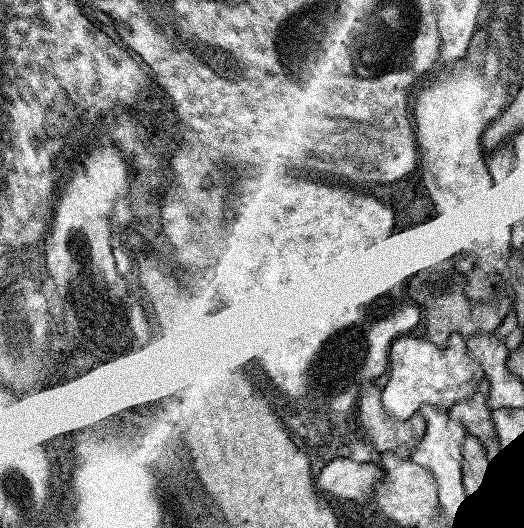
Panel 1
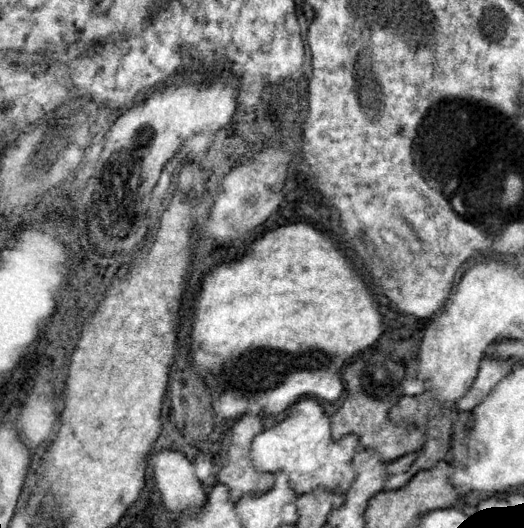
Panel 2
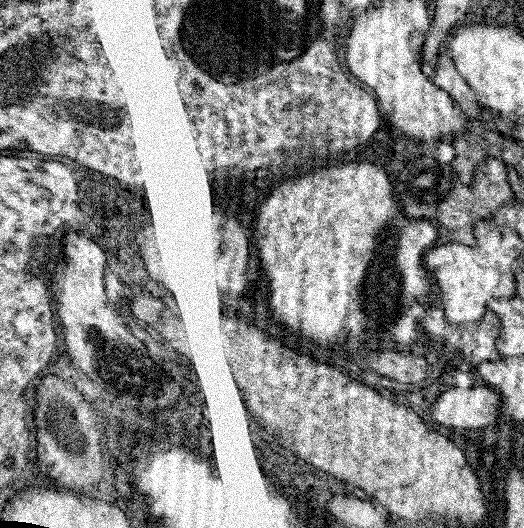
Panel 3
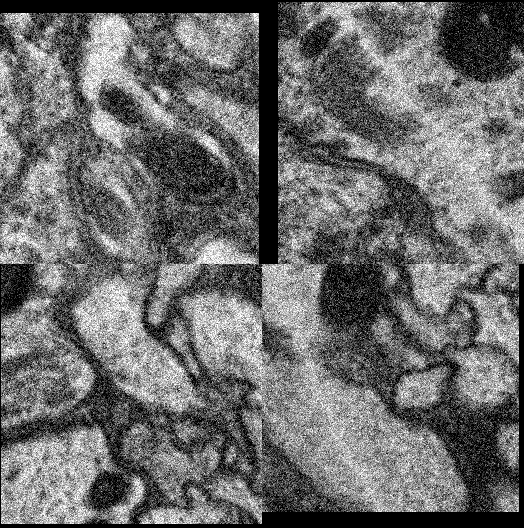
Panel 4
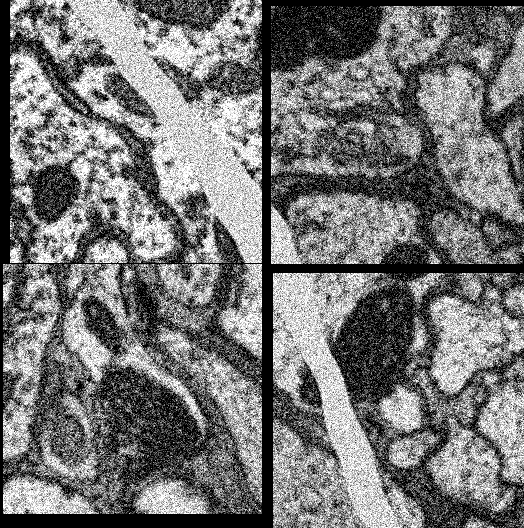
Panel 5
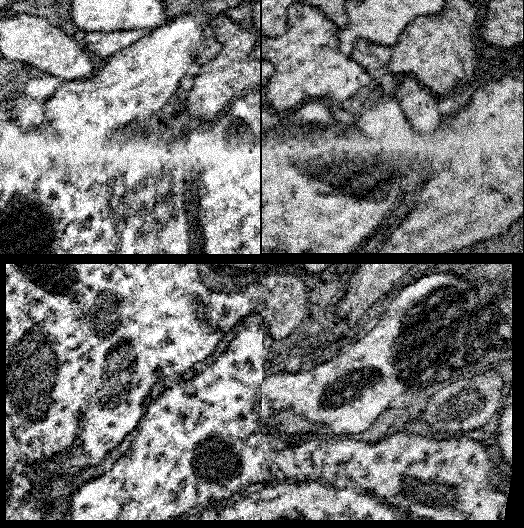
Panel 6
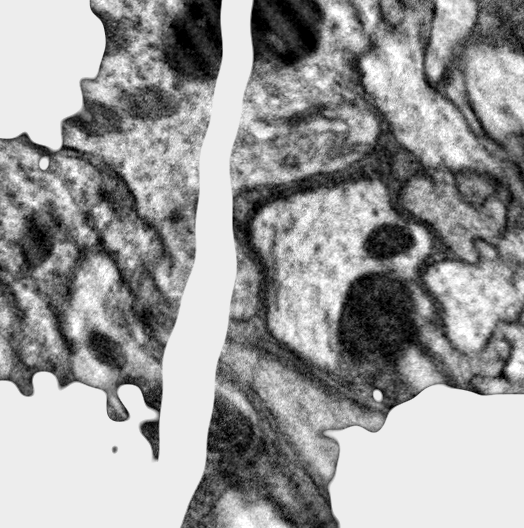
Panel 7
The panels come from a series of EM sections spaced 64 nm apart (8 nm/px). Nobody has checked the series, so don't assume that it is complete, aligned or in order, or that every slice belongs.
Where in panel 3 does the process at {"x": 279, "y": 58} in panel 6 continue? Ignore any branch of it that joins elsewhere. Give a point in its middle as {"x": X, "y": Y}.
{"x": 470, "y": 277}

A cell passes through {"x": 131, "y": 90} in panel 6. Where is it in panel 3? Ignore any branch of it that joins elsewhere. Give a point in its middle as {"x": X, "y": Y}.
{"x": 381, "y": 49}

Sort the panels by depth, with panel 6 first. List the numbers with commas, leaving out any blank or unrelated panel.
6, 5, 7, 4, 1, 2, 3

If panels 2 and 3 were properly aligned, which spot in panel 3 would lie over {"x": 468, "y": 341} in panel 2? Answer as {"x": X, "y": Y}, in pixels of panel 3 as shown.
{"x": 414, "y": 89}

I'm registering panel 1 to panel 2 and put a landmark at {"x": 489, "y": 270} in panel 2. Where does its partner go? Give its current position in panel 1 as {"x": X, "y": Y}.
{"x": 428, "y": 89}

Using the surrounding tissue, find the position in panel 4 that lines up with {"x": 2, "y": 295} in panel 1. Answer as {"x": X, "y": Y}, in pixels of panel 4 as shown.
{"x": 69, "y": 178}

